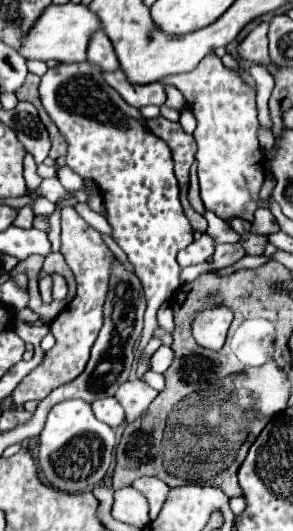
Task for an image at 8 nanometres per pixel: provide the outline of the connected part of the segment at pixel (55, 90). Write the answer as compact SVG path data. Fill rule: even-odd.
M89 62L83 64L59 64L57 68L49 68L41 78L39 86L41 102L61 134L67 138L67 166L79 174L81 178L91 178L99 184L101 196L107 206L107 222L111 226L111 236L119 244L119 248L127 254L127 260L133 264L137 278L141 280L143 294L147 298L145 310L145 328L139 340L139 358L147 342L153 338L157 324L157 310L163 302L171 300L175 290L179 290L179 264L175 260L177 252L193 242L193 230L183 214L179 202L179 186L173 174L173 158L169 146L151 134L143 124L143 116L137 108L129 106L101 76L101 70Z

